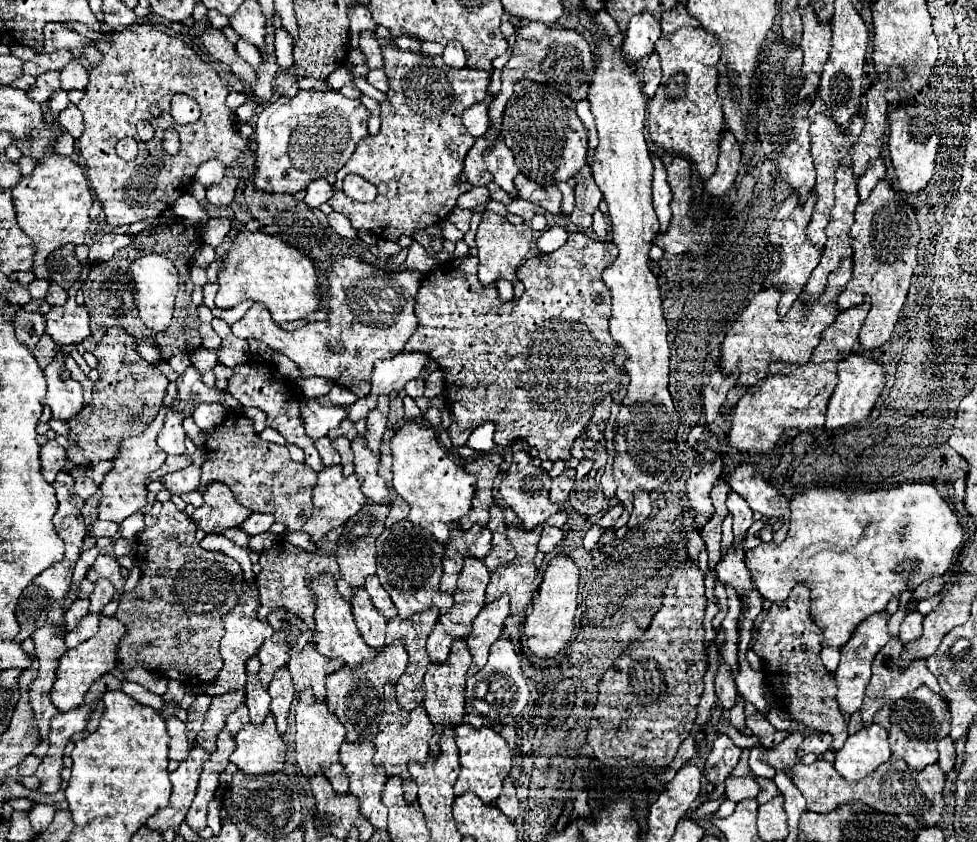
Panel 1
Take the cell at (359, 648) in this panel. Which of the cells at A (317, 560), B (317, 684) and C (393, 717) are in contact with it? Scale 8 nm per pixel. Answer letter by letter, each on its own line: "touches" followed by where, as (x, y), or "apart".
A: touches (313, 594)
B: touches (325, 655)
C: apart

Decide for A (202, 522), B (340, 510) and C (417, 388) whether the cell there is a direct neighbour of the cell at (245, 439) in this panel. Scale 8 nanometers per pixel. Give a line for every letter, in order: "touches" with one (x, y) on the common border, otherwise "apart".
A: touches (231, 493)
B: touches (311, 501)
C: apart

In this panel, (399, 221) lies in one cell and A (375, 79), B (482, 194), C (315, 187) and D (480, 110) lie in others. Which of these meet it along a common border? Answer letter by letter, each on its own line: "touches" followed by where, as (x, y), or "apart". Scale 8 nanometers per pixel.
A: touches (387, 79)
B: touches (461, 194)
C: touches (333, 193)
D: touches (463, 122)

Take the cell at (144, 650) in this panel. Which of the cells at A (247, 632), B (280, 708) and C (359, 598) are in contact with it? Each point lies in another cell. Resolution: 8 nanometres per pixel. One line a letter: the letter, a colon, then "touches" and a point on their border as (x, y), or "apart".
A: touches (224, 633)
B: apart
C: apart

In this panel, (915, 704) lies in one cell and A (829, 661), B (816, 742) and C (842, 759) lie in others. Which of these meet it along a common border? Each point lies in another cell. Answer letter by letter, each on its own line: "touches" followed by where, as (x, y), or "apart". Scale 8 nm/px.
A: apart
B: apart
C: touches (889, 743)

